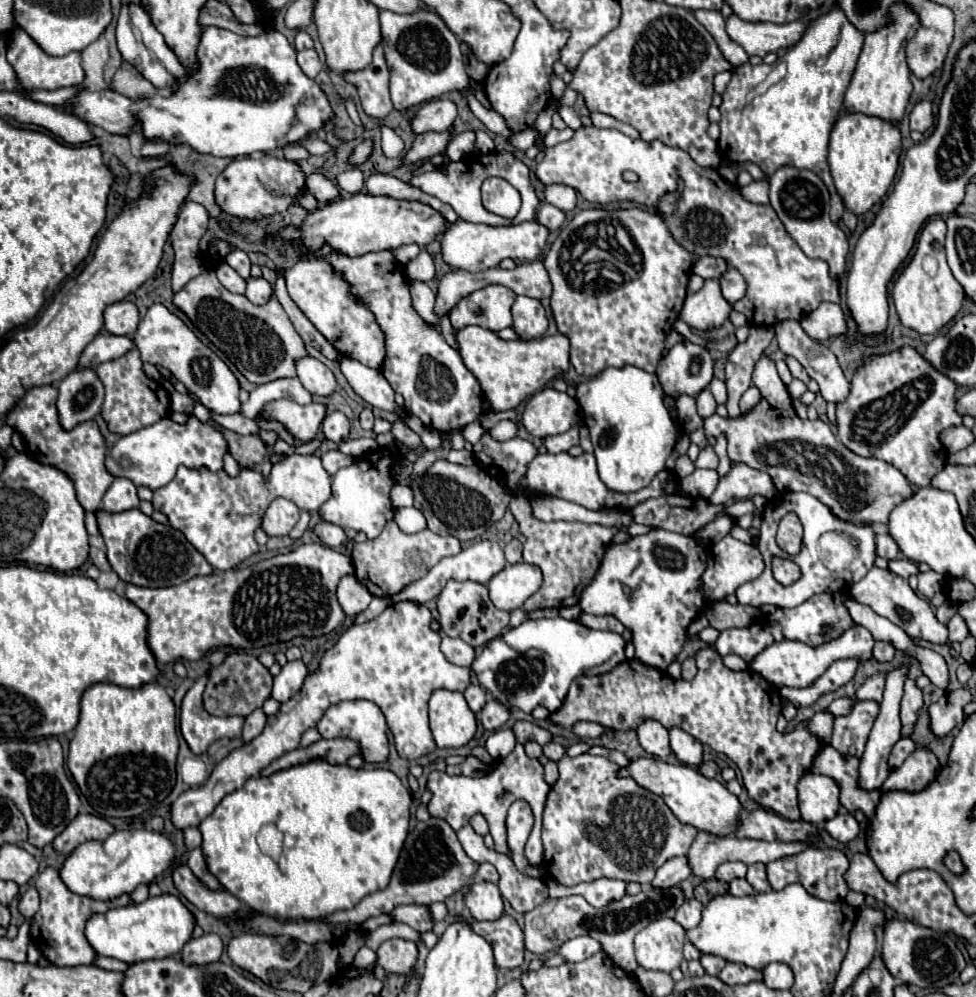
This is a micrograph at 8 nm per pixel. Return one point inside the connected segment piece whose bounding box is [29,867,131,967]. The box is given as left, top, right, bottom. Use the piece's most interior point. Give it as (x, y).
(57, 928)

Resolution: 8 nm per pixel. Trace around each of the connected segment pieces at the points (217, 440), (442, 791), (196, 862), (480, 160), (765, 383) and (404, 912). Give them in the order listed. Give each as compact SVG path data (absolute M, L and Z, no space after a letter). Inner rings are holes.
M189 415L187 425L177 425L171 417L165 417L153 425L141 427L129 435L123 435L109 451L105 459L105 467L113 477L127 477L135 485L143 485L149 489L159 489L167 485L179 465L185 467L209 467L211 471L219 471L223 467L223 455L227 453L227 441L219 431L211 425L197 421Z
M521 743L515 747L515 751L511 755L507 755L505 759L501 759L491 773L487 773L481 779L465 777L465 775L451 777L445 771L433 771L429 775L427 787L433 793L433 797L431 797L431 801L427 805L431 817L445 819L455 831L459 831L463 825L469 823L469 819L475 813L481 813L487 819L489 833L493 838L495 851L505 853L505 855L511 855L511 851L507 847L506 837L506 816L508 809L511 803L517 801L517 799L527 801L531 805L531 809L533 809L535 825L533 825L533 831L531 831L531 835L529 835L529 839L525 843L525 859L531 865L541 865L541 861L543 861L541 813L543 813L543 805L545 805L545 799L547 799L547 793L549 793L549 785L543 779L543 767L541 767L541 763L537 759L527 757ZM501 793L505 793L505 795L501 795Z
M197 847L197 849L193 849L193 851L189 853L187 865L191 867L191 871L193 871L193 873L195 873L195 875L197 875L209 889L219 889L219 887L221 887L219 881L217 881L217 877L209 873L209 869L207 869L207 861L205 861L205 857L203 857L201 847Z
M487 153L487 155L475 155L475 157L469 157L469 159L463 159L463 161L457 161L457 163L449 163L445 167L445 171L431 171L431 173L421 173L421 175L415 175L411 179L411 185L413 187L419 187L423 193L429 193L437 199L441 199L443 203L449 203L457 215L463 219L463 221L469 221L469 223L487 223L487 225L493 225L493 227L501 227L501 225L515 225L515 223L523 223L523 221L531 221L535 219L535 213L537 213L537 207L539 207L539 197L533 189L533 183L531 183L531 171L527 169L527 165L517 159L513 153ZM489 177L501 177L505 179L509 185L513 185L519 193L521 193L521 199L523 199L523 205L521 205L521 211L515 219L503 219L503 217L497 217L493 213L489 213L483 203L481 203L481 185L485 179Z
M761 357L755 365L755 371L752 374L753 385L755 385L761 393L761 401L745 415L739 415L735 419L731 417L719 417L717 413L707 417L703 421L703 429L705 435L725 435L727 437L727 455L731 463L745 463L753 469L765 471L773 477L775 485L779 491L805 491L811 493L813 497L817 497L821 503L825 503L831 513L835 517L839 517L841 521L849 521L853 525L873 525L873 523L889 523L889 515L891 511L903 501L909 499L915 489L913 485L907 481L907 477L891 467L889 463L883 463L881 459L875 457L859 457L853 451L845 449L843 443L839 443L839 437L833 433L833 429L823 423L823 421L809 421L809 419L801 419L791 403L791 395L785 387L785 383L781 381L775 369L775 363L769 357Z
M401 905L391 913L391 917L393 917L393 921L407 923L409 927L413 927L419 933L431 931L431 927L433 927L429 907L425 907L425 905Z

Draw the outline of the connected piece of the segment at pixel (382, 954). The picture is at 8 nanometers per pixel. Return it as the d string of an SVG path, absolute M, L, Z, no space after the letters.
M389 939L385 941L377 951L377 963L387 971L395 975L411 977L415 973L417 965L417 943L405 941L405 939Z

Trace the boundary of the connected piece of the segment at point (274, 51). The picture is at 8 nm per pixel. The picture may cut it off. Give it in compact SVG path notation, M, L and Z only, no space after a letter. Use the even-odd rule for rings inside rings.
M207 27L197 49L197 59L201 63L199 73L193 73L191 79L183 83L177 91L173 91L171 97L155 95L151 99L131 101L111 89L91 93L77 87L63 87L55 91L31 91L27 95L47 105L71 107L79 119L91 121L109 133L131 135L131 125L135 121L141 121L147 139L157 137L167 143L189 143L199 153L211 153L215 157L237 157L249 155L253 151L269 151L281 149L283 145L295 145L311 131L317 131L333 115L327 97L313 79L303 75L295 59L295 49L279 31L271 29L259 37L243 37L227 29Z

